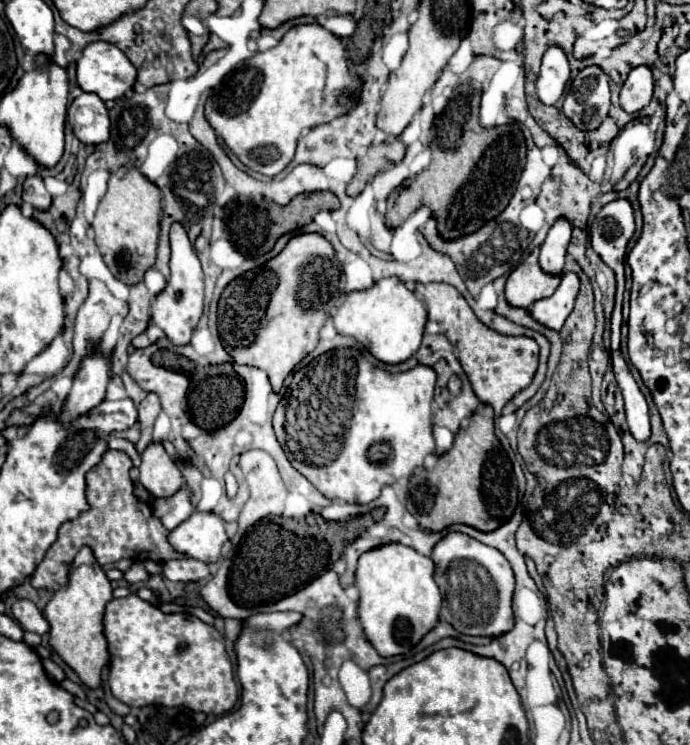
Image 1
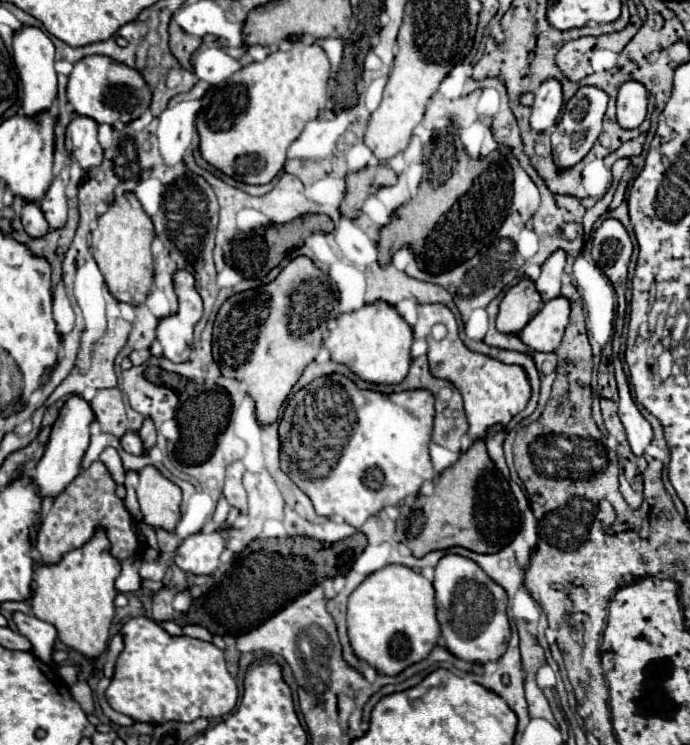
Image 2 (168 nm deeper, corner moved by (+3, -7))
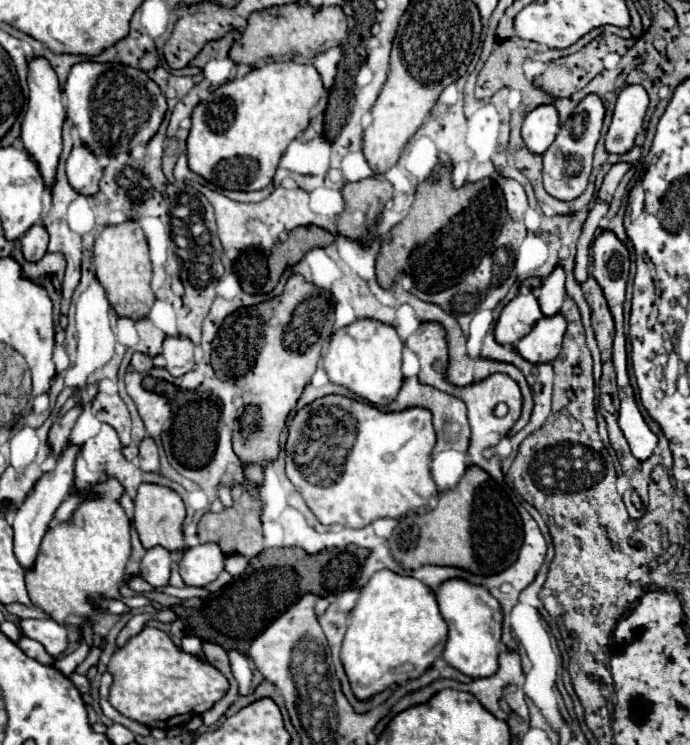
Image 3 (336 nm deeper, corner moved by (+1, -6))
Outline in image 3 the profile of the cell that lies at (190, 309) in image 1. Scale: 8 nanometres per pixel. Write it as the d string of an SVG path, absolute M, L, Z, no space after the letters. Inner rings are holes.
M168 336L164 340L166 370L172 376L182 376L194 368L194 342L184 336Z

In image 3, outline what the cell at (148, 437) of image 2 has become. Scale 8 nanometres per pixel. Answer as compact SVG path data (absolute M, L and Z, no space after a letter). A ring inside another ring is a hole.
M146 436L142 442L140 442L140 456L138 456L138 466L148 470L148 472L154 472L158 470L158 448L156 448L156 442Z

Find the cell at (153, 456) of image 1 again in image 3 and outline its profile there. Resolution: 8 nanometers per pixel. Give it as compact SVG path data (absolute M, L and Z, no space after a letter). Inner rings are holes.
M140 484L138 494L134 498L134 528L140 536L142 546L154 548L154 546L164 546L168 550L178 550L184 546L182 538L182 522L184 522L184 502L182 498L168 486L160 484Z

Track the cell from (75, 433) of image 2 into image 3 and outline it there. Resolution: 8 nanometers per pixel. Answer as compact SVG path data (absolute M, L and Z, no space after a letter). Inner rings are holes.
M68 444L58 462L56 462L56 468L42 474L42 478L36 482L34 490L30 492L30 496L24 500L24 504L16 510L16 518L14 518L14 552L16 552L16 558L20 560L20 564L28 570L34 560L36 560L36 554L38 554L38 548L40 548L40 542L44 538L44 534L48 532L50 528L50 522L54 518L54 512L58 510L58 506L62 504L64 496L72 490L72 482L74 482L74 462L80 454L80 446L78 444Z

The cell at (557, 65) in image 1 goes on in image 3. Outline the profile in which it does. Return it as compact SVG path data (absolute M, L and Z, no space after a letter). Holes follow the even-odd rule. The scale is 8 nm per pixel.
M542 104L534 108L522 126L522 138L530 152L544 154L552 140L556 138L560 124L558 124L558 110L554 104Z

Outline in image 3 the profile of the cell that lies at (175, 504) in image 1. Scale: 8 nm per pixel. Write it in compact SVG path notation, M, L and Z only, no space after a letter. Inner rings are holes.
M156 546L156 548L150 548L142 558L140 576L152 586L166 586L170 578L170 566L172 566L170 550Z

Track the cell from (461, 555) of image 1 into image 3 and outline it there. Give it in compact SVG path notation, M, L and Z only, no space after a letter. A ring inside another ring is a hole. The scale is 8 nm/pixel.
M450 578L436 590L440 614L448 624L448 642L444 648L444 660L472 678L486 678L498 670L498 654L502 640L502 608L500 602L478 584L464 578Z

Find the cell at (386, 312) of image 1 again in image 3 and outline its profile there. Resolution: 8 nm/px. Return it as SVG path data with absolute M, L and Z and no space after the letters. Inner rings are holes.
M362 318L334 332L322 366L334 384L346 386L348 390L352 390L374 406L384 406L396 398L404 384L402 350L404 342L400 340L394 326Z

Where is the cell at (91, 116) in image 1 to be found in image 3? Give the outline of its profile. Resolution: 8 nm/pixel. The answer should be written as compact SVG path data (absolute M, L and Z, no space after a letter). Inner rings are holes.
M88 146L72 148L70 158L66 160L66 174L78 192L90 196L98 192L98 182L102 178L102 166L98 164L98 158Z

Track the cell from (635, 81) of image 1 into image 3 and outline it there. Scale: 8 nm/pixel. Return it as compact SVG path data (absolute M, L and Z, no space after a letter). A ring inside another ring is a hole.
M632 84L620 92L610 130L606 134L606 150L610 154L618 156L634 146L634 138L642 128L646 108L648 108L648 94L642 86Z

